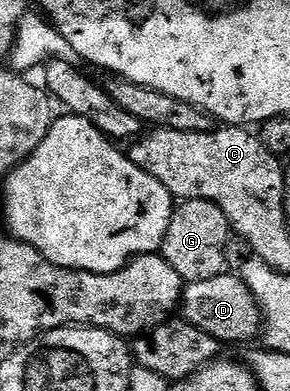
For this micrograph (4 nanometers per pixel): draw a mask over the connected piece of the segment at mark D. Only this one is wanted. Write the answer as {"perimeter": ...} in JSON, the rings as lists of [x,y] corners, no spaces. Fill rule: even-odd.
{"perimeter":[[[233,272],[215,276],[211,280],[190,282],[184,287],[180,309],[184,321],[207,332],[222,344],[249,342],[263,330],[261,306],[244,280]]]}

